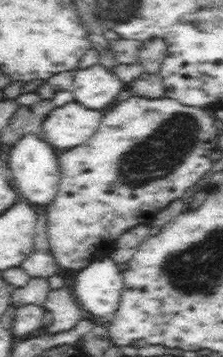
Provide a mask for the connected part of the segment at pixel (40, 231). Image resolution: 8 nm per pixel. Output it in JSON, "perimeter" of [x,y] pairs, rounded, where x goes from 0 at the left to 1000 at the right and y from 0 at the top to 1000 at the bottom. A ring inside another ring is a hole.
{"perimeter":[[[202,605],[166,616],[161,627],[166,683],[148,692],[139,711],[90,739],[112,765],[139,776],[220,779],[256,762],[256,739],[238,717],[220,717],[220,695],[202,695]]]}

